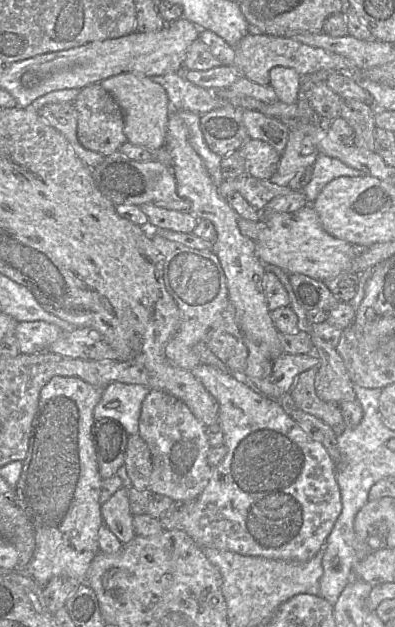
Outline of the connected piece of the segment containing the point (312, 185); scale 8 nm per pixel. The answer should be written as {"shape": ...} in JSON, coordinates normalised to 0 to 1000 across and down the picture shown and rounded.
{"shape":[[[810,246],[790,265],[792,278],[785,290],[765,303],[777,316],[777,325],[792,324],[815,301],[843,285],[863,281],[904,282],[922,278],[889,268],[856,254]]]}

